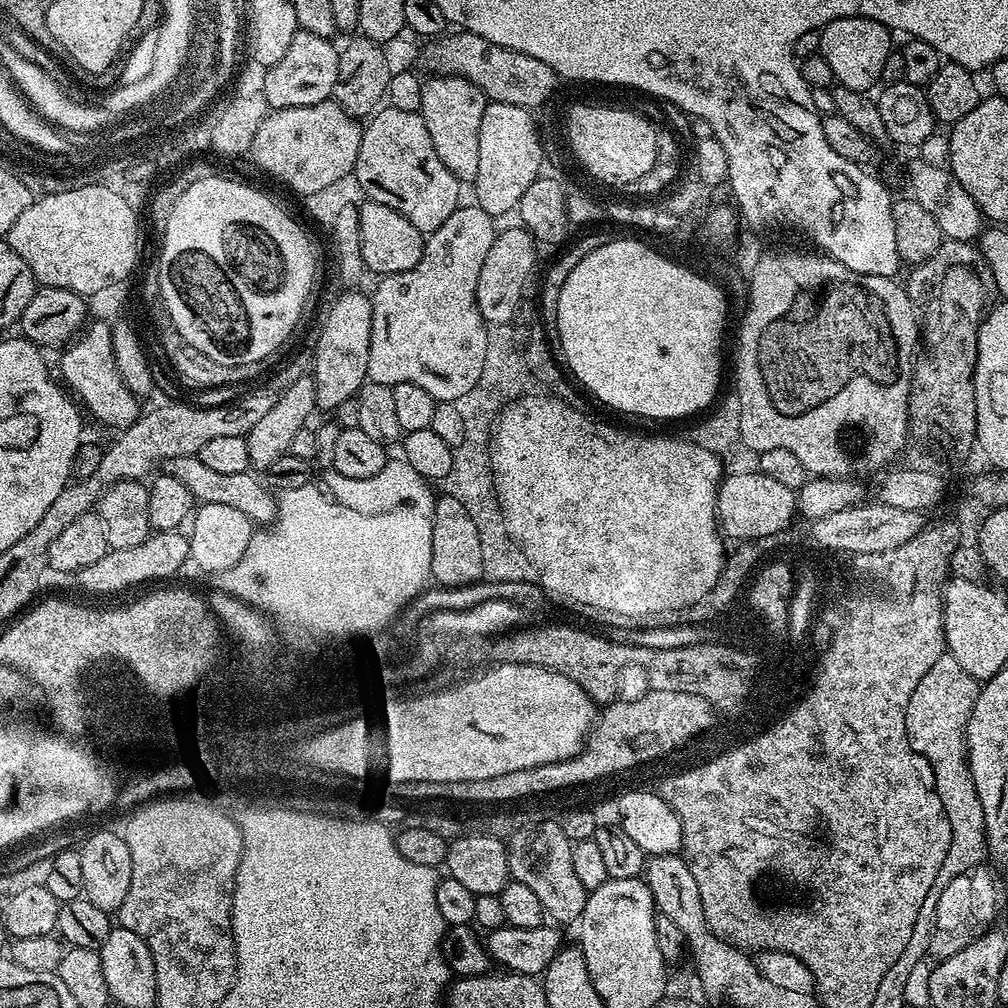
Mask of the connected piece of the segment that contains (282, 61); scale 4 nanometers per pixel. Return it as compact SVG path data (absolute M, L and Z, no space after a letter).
M298 30L294 38L290 38L286 54L282 54L282 58L278 58L273 68L263 73L262 85L269 109L314 106L332 96L334 86L338 82L340 57L337 45L334 46L332 43L327 36L310 34L303 30Z

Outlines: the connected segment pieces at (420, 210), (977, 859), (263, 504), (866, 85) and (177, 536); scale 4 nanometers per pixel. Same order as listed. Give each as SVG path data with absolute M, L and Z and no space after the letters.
M381 107L363 125L354 177L367 199L398 210L425 234L438 230L438 226L442 226L442 222L462 204L462 181L446 170L442 158L434 154L430 130L426 130L419 112Z
M946 654L926 670L926 678L922 678L914 694L910 694L912 705L908 710L908 734L914 749L926 756L926 762L930 762L938 798L942 798L946 818L950 818L950 850L946 854L946 862L942 862L941 885L958 878L956 872L962 874L971 868L979 868L986 860L984 811L968 769L968 748L964 745L964 729L972 717L972 702L977 688L977 680L966 674L953 656Z
M199 455L183 456L182 458L170 458L163 461L163 475L170 478L178 478L186 490L190 490L193 501L200 504L217 504L218 506L230 506L250 518L253 525L268 526L276 518L277 497L270 491L269 485L263 479L260 480L251 471L242 474L222 474L211 466L205 466Z
M861 16L838 18L819 29L819 34L819 54L833 70L833 78L839 87L868 92L881 83L882 66L886 66L886 58L894 51L893 33L884 24Z
M153 531L138 546L129 548L113 548L94 566L86 566L75 573L77 580L88 592L124 592L127 588L136 588L139 584L148 584L151 580L164 582L167 576L172 576L190 560L188 550L188 536L183 531L158 532Z

